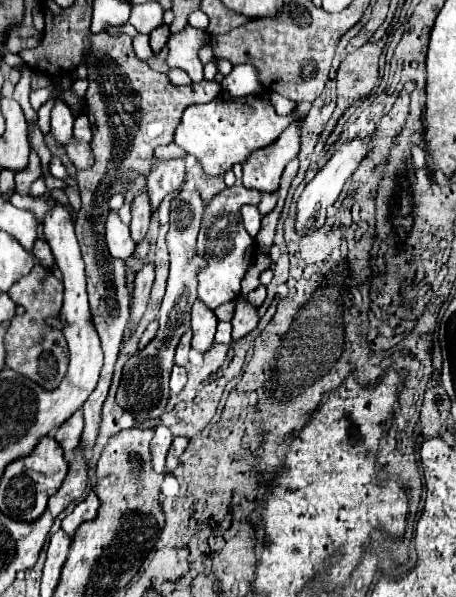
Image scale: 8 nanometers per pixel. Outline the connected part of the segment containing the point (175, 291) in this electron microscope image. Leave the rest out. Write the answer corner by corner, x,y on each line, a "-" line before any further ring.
186,192
186,196
176,198
172,202
170,210
170,230
166,234
166,244
170,250
170,276
168,276
168,286
166,286
166,296
160,308
160,328
156,338
138,354
134,354
126,366
124,366
124,376
116,394
116,402
128,410
136,421
152,420
158,418
168,402
170,390
168,390
168,380
170,380
170,370
174,366
174,350
182,338
182,334
190,328
190,308
196,302
196,288
198,288
198,272
200,268
206,266
204,258
198,258
196,254
196,236
200,230
200,220
204,214
204,204
196,192

